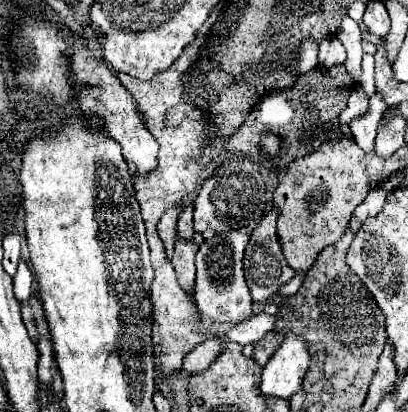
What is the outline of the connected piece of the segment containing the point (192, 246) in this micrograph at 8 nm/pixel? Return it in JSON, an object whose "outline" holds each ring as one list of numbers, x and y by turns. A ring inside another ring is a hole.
{"outline":[[175,242,175,252,173,252,173,266,179,278,181,288,189,294,195,284,195,254,199,246,195,242]]}

